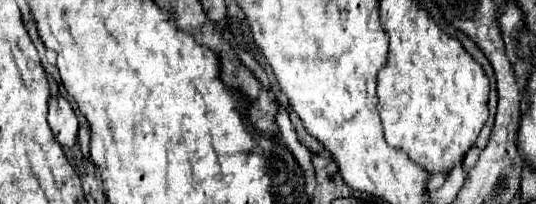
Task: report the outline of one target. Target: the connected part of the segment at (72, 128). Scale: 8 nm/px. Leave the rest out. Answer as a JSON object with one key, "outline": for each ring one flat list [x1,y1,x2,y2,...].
{"outline":[[64,96,48,98,48,124,56,134,56,140,64,148,72,148,78,134,78,118,72,110,72,104]]}

